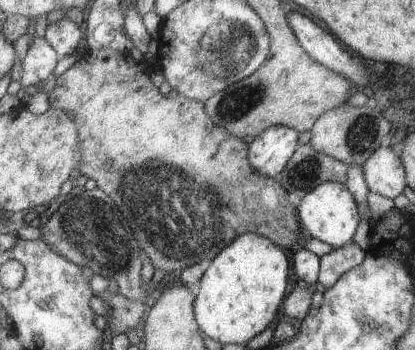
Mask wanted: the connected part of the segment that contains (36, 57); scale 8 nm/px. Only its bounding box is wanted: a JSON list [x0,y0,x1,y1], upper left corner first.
[22,36,62,90]

